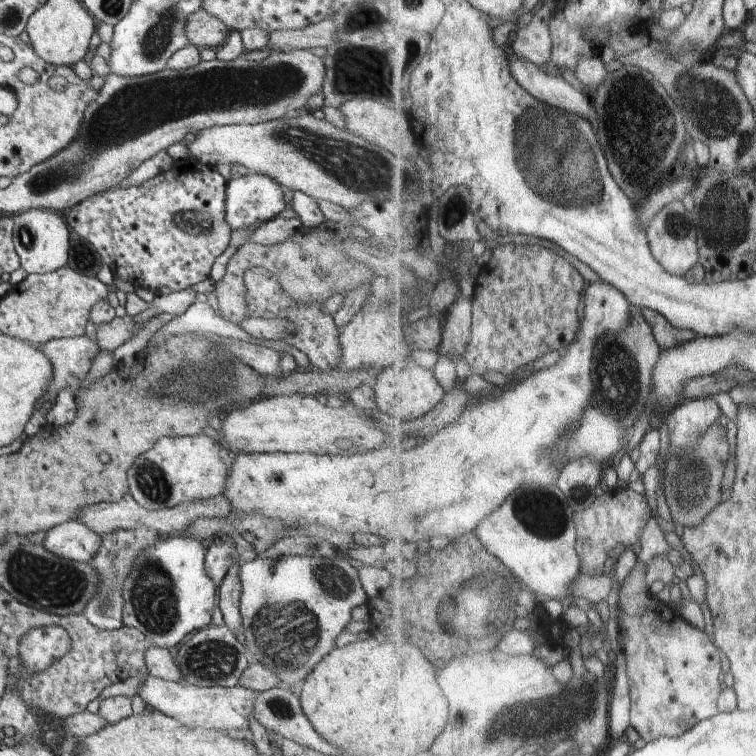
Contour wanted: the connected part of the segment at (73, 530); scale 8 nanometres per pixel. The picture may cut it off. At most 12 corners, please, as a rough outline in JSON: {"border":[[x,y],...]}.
{"border":[[66,521],[42,544],[58,557],[90,563],[103,538],[87,525]]}

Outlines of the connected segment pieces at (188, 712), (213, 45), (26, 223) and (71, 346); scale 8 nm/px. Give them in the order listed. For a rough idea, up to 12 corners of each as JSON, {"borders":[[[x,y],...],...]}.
{"borders":[[[149,675],[137,694],[182,725],[231,733],[258,692]],[[205,9],[185,27],[189,44],[216,50],[231,30]],[[45,209],[13,218],[21,267],[52,273],[70,259],[64,214]],[[86,334],[36,346],[53,365],[45,403],[76,393],[101,352]]]}

